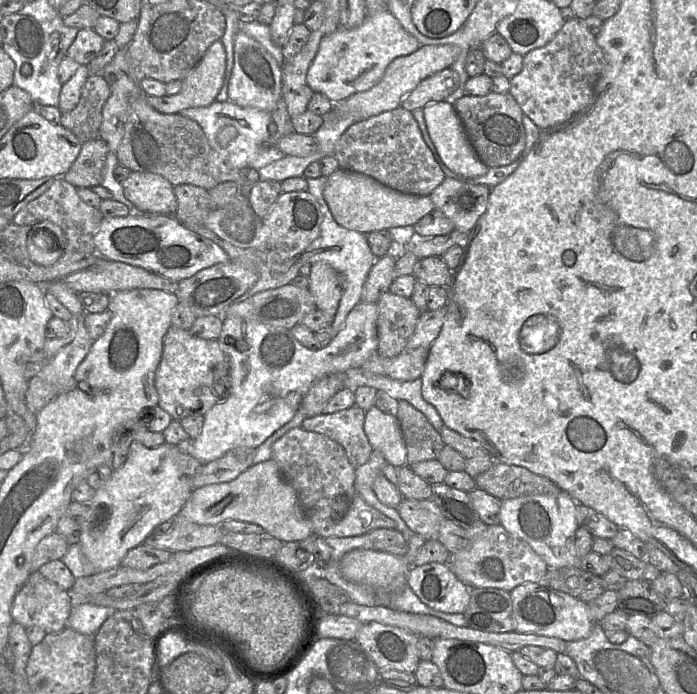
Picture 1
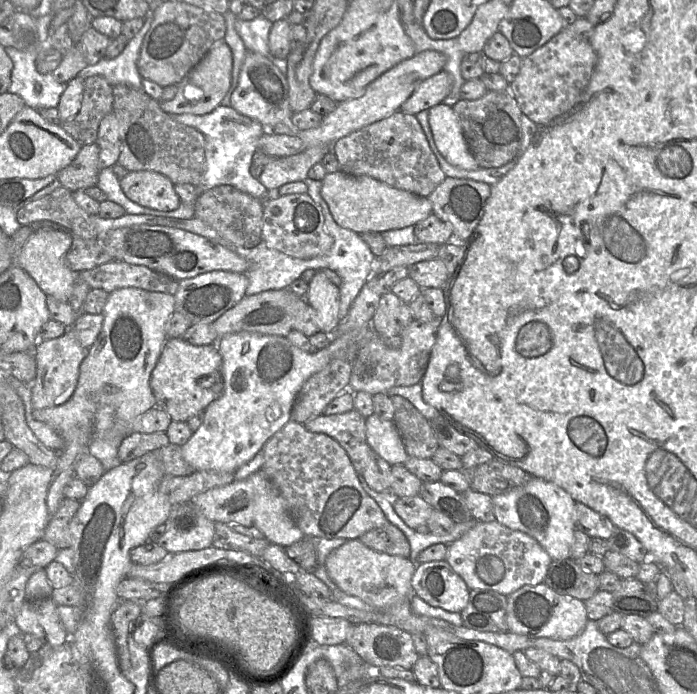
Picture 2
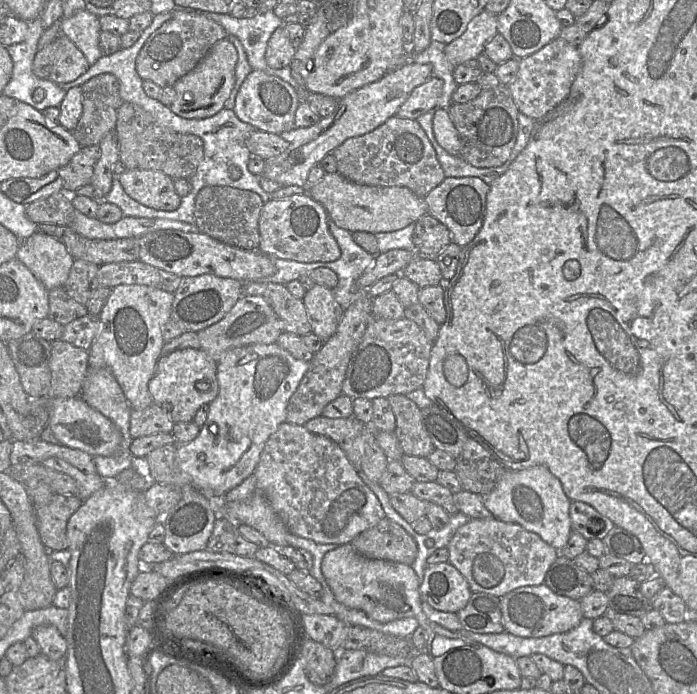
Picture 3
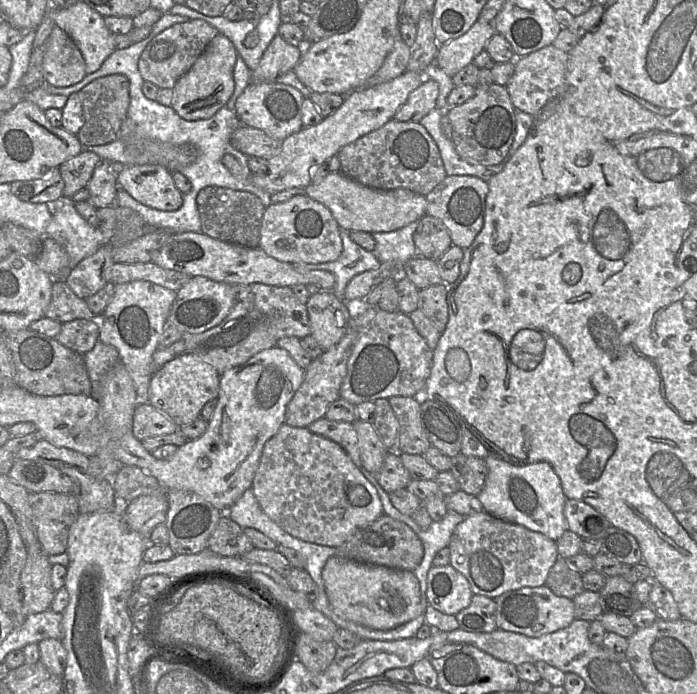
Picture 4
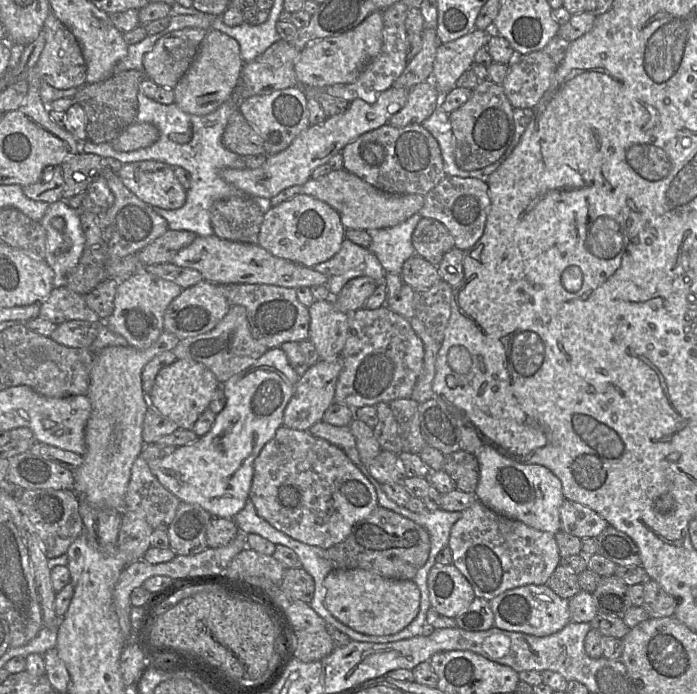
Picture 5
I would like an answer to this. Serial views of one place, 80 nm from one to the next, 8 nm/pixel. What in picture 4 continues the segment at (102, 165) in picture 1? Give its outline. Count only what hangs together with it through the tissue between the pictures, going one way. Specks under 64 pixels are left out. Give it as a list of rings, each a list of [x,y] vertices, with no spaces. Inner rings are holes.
[[[84,148],[78,155],[60,165],[58,169],[65,183],[63,196],[72,198],[76,192],[87,187],[101,161],[96,153]]]

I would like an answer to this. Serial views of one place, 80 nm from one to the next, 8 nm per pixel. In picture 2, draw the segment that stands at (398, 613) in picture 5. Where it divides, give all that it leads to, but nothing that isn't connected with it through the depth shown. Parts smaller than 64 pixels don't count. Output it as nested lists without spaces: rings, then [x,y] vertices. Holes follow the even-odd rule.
[[[359,539],[347,540],[326,557],[325,567],[331,580],[346,594],[360,598],[376,609],[408,606],[415,595],[412,577],[416,563],[410,558],[377,552]]]

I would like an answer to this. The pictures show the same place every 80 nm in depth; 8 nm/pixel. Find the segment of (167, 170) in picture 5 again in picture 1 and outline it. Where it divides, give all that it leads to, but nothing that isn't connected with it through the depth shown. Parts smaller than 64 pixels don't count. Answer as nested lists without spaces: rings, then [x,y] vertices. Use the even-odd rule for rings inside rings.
[[[131,171],[122,187],[138,212],[174,216],[177,210],[174,186],[162,175]]]

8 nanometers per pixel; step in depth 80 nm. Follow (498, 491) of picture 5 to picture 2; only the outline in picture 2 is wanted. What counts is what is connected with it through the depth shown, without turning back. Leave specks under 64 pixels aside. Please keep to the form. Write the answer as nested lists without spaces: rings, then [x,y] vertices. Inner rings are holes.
[[[531,477],[524,485],[492,497],[496,520],[504,526],[535,539],[552,560],[571,558],[574,543],[576,502],[560,486],[542,478]]]

